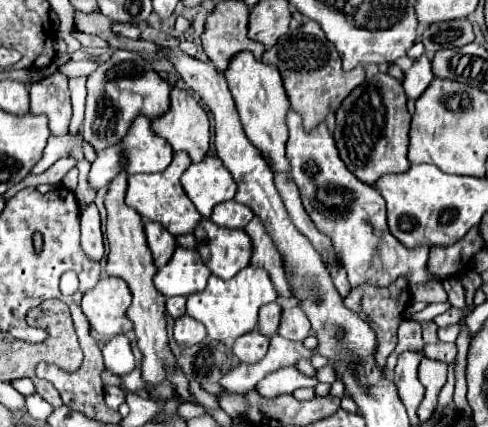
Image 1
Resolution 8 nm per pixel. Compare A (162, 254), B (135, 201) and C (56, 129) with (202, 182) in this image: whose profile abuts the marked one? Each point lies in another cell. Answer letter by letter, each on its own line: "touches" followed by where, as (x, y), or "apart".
A: apart
B: touches (186, 193)
C: apart

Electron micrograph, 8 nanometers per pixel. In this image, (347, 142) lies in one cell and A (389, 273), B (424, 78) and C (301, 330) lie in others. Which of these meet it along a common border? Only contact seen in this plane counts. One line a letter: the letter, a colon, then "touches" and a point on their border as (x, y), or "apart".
A: touches (346, 165)
B: touches (404, 91)
C: apart

